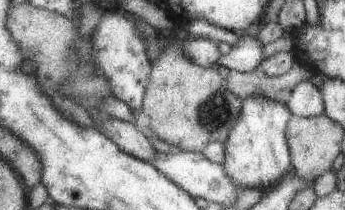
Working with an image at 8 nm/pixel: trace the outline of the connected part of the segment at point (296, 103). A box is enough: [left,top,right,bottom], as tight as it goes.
[286,80,324,117]

